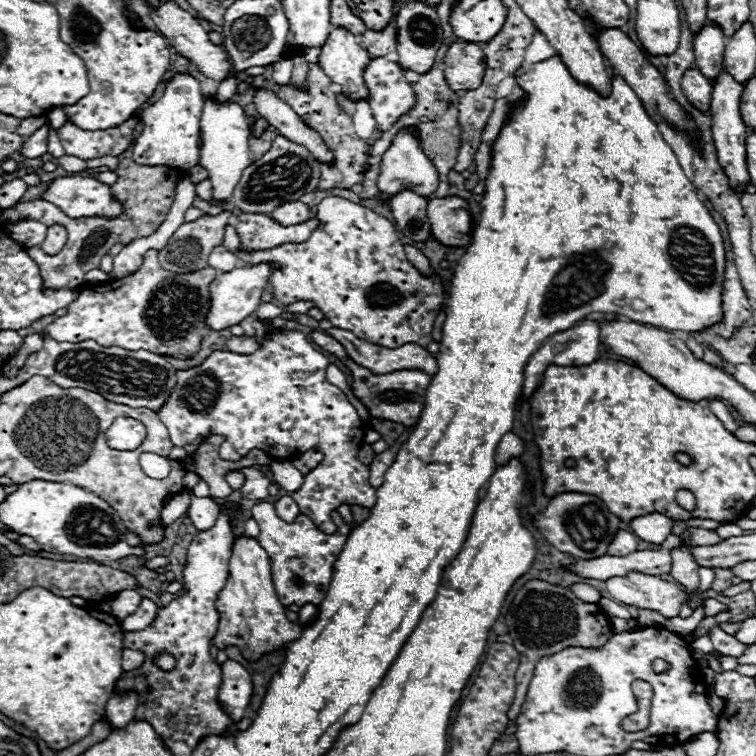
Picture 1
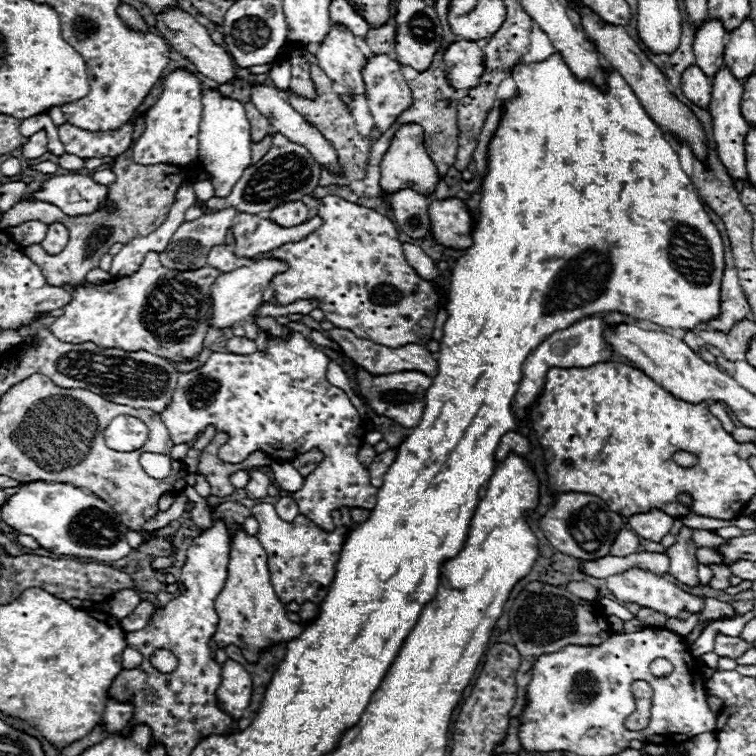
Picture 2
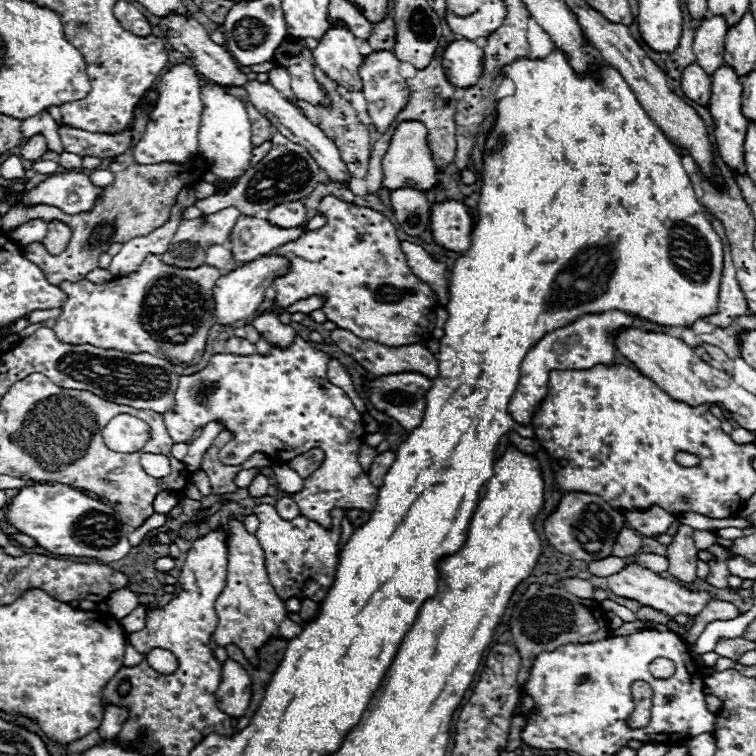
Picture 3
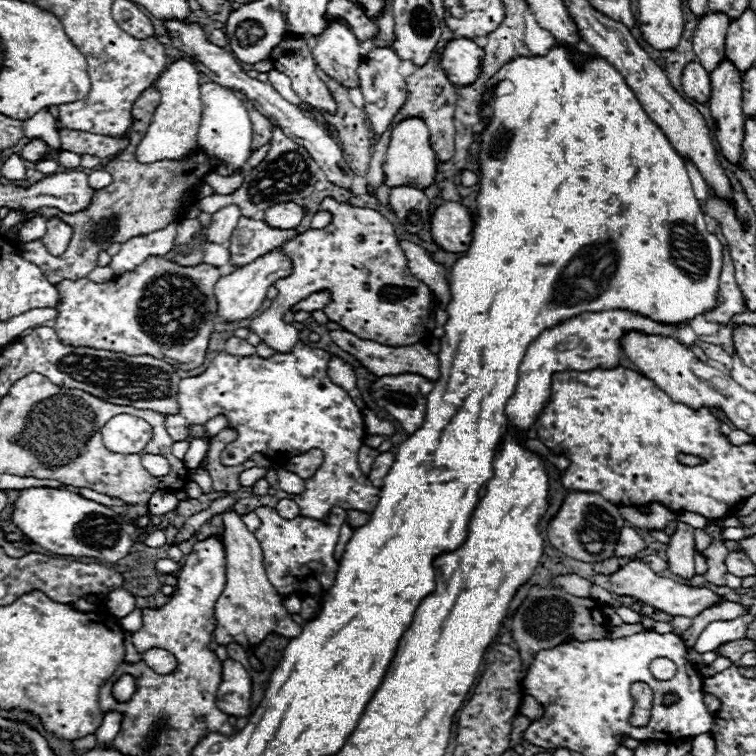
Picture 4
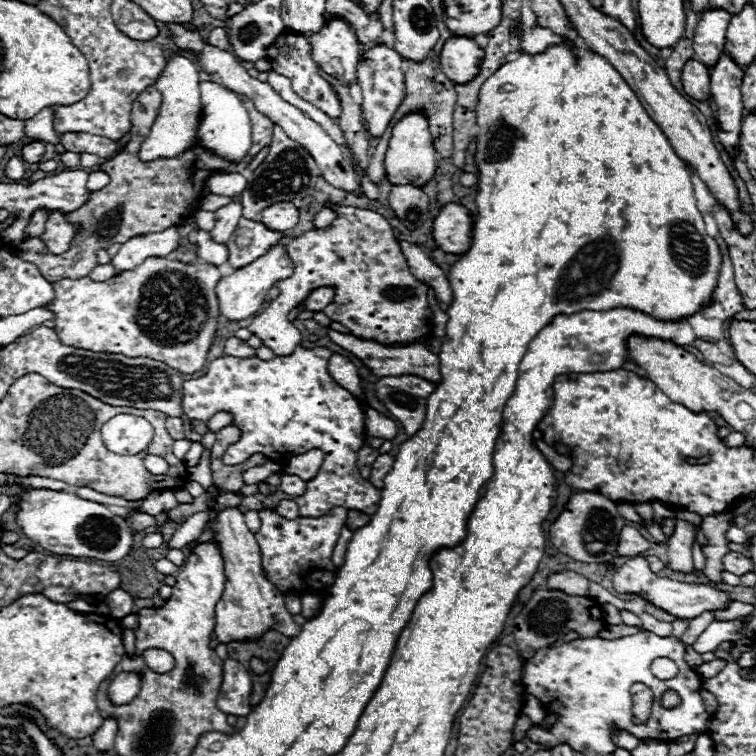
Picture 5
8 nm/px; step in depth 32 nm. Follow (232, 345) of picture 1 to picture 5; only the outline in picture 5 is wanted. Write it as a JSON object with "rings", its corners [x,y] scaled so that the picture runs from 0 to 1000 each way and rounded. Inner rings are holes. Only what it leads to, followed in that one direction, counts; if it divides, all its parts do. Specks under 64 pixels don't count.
{"rings":[[[302,447],[299,450],[299,458],[296,458],[296,468],[299,471],[312,471],[312,474],[331,474],[336,471],[336,460],[331,460],[323,450],[315,450],[315,447]]]}

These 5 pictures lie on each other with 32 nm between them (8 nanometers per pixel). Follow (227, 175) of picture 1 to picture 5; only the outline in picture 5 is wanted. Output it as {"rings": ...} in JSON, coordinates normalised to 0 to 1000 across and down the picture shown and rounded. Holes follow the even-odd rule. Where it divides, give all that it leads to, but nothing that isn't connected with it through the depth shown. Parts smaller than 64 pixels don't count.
{"rings":[[[265,108],[265,132],[267,132],[267,148],[270,156],[262,169],[262,185],[280,201],[294,204],[296,209],[307,214],[317,214],[328,198],[331,198],[331,185],[333,185],[333,167],[328,148],[315,130],[312,122],[286,111],[286,108]]]}

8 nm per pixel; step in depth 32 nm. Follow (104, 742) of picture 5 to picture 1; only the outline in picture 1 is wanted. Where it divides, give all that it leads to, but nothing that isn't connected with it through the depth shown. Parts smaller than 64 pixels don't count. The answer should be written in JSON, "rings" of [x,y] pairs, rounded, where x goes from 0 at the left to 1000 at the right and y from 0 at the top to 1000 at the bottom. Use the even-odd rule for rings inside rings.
{"rings":[[[172,915],[167,921],[148,921],[143,926],[138,947],[143,950],[148,966],[153,966],[164,963],[177,950],[177,942],[180,942],[180,918]]]}

